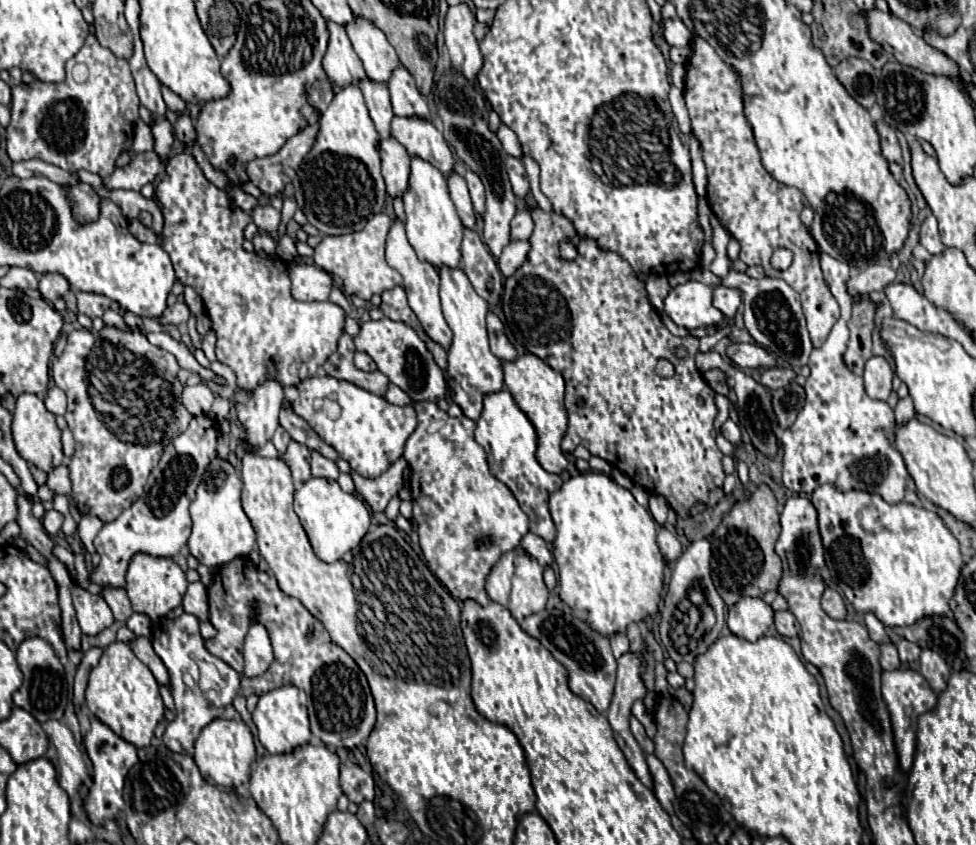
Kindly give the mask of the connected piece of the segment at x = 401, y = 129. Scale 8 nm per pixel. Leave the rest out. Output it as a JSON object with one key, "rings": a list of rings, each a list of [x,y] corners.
{"rings":[[[398,117],[392,119],[392,135],[406,147],[410,155],[422,157],[438,167],[446,177],[454,171],[452,153],[448,143],[436,125],[422,117]]]}

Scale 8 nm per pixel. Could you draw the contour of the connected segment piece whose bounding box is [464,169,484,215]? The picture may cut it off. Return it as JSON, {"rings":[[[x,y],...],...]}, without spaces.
{"rings":[[[466,171],[466,181],[468,181],[468,191],[470,191],[470,199],[474,205],[474,211],[478,215],[484,215],[484,185],[478,179],[478,175],[474,175],[474,171]]]}

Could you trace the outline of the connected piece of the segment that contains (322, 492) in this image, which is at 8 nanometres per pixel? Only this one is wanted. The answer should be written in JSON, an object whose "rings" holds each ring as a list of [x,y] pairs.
{"rings":[[[310,477],[294,493],[294,511],[312,543],[312,549],[318,559],[334,563],[342,555],[354,549],[370,527],[370,513],[364,501],[352,493],[344,493],[338,481],[328,481],[322,477]]]}

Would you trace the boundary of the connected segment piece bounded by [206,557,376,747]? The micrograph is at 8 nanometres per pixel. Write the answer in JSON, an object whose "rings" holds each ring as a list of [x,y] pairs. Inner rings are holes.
{"rings":[[[238,557],[234,563],[226,563],[226,567],[214,575],[208,587],[210,623],[214,625],[216,635],[212,639],[206,639],[206,649],[236,669],[238,675],[244,675],[242,645],[252,621],[250,603],[254,601],[254,595],[260,607],[260,621],[268,629],[272,641],[274,661],[264,675],[254,679],[240,679],[242,695],[264,695],[274,687],[294,685],[308,695],[312,735],[322,739],[324,745],[348,747],[362,743],[362,739],[366,741],[376,723],[376,709],[364,673],[342,647],[332,643],[324,625],[312,617],[298,599],[284,595],[276,579],[270,573],[260,571],[250,561],[250,557]],[[310,627],[314,627],[312,639],[306,635]]]}

